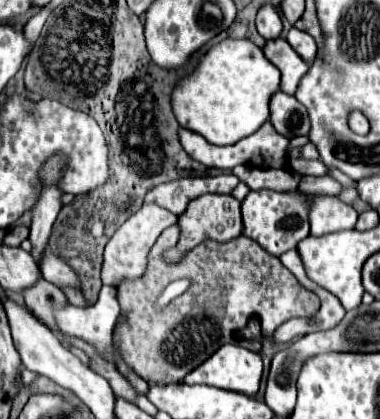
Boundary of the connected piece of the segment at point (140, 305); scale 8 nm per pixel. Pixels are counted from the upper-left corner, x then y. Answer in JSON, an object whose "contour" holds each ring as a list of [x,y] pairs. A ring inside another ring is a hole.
{"contour":[[[178,226],[166,228],[148,254],[146,272],[138,280],[122,280],[122,284],[116,284],[116,298],[126,320],[114,326],[114,344],[122,352],[122,360],[148,384],[180,382],[222,344],[238,344],[260,352],[262,342],[244,336],[252,320],[260,324],[262,338],[268,338],[286,320],[310,318],[318,312],[318,296],[304,290],[278,258],[264,252],[248,236],[238,236],[222,244],[204,240],[190,250],[182,262],[166,264],[160,256],[166,248],[176,246],[178,238]],[[178,278],[192,280],[192,286],[166,308],[158,310],[156,298]]]}

